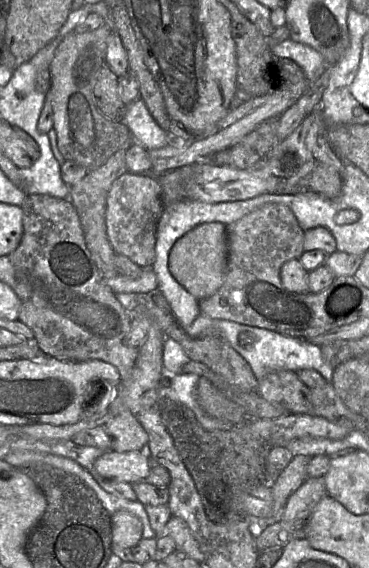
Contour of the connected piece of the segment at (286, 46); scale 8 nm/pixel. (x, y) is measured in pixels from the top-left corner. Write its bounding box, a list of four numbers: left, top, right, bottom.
[272,38,328,80]

